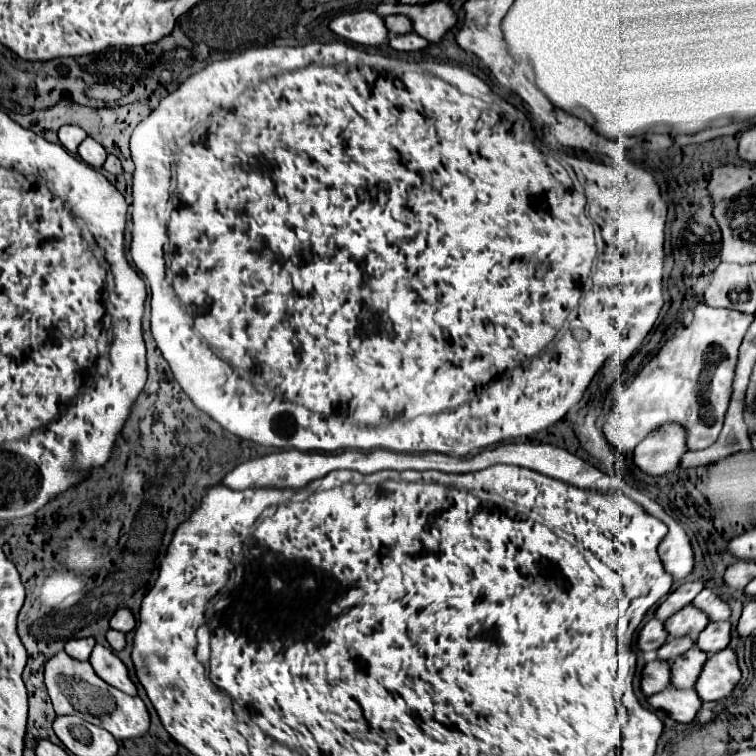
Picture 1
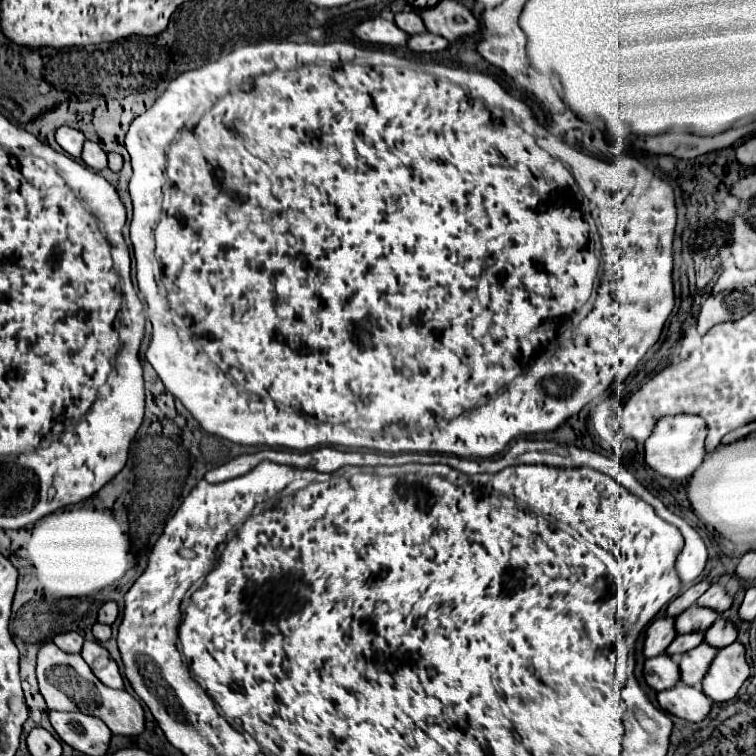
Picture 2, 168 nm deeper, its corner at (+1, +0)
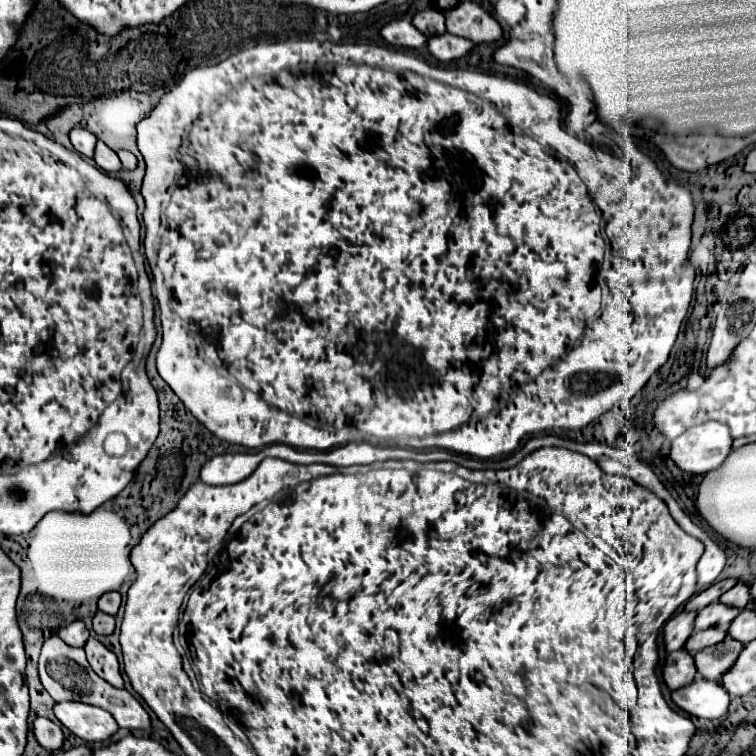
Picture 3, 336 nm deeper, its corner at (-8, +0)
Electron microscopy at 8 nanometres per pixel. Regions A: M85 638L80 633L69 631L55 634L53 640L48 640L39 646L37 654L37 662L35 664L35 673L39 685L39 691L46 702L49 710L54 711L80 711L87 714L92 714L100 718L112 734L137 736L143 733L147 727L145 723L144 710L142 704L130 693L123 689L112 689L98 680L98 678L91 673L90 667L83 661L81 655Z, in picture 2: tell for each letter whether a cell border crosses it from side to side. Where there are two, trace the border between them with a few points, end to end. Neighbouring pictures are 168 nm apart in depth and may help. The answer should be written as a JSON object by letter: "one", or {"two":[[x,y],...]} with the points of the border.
{"A":{"two":[[52,642],[65,652],[78,653]]}}

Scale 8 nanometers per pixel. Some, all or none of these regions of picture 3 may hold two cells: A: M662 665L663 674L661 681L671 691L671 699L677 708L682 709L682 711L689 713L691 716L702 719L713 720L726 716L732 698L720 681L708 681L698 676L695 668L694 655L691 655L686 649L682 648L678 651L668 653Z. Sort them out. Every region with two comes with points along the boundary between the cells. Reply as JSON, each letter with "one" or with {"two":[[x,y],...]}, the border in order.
{"A":{"two":[[697,675],[687,684],[671,692]]}}

